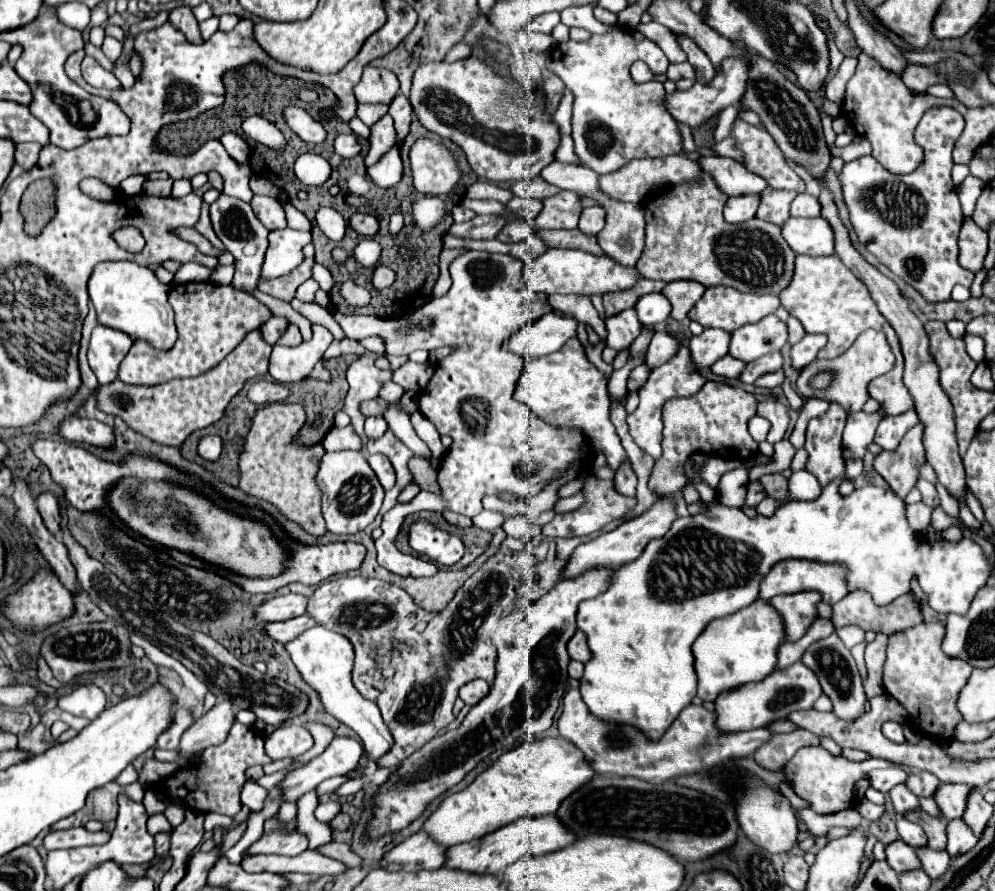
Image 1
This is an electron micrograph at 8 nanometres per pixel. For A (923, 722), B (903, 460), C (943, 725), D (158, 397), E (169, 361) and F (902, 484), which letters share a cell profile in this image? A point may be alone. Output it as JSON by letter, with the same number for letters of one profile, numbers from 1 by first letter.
{"A":1,"B":2,"C":1,"D":3,"E":4,"F":2}

